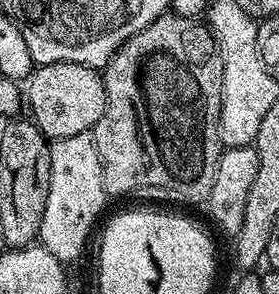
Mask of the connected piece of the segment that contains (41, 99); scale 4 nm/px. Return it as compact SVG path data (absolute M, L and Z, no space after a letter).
M62 61L40 65L32 72L25 85L25 101L31 104L30 116L44 137L61 141L91 133L105 111L107 95L102 76L92 66Z

